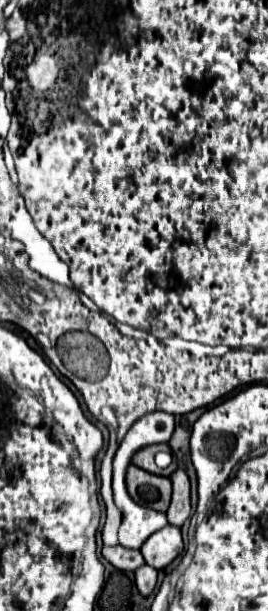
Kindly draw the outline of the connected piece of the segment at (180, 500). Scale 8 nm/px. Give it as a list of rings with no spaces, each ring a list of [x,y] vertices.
[[[178,469],[170,479],[174,485],[174,493],[172,493],[170,509],[168,509],[168,523],[182,527],[192,511],[190,509],[190,481],[182,469]]]

